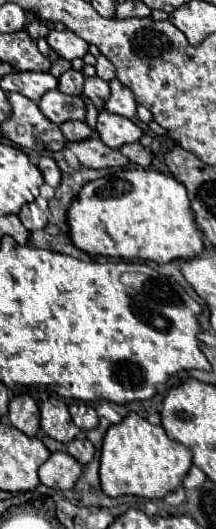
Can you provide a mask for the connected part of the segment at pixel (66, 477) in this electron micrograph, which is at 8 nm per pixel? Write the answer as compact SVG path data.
M66 452L50 454L50 458L38 468L40 482L58 490L72 488L80 474L82 474L82 466Z

